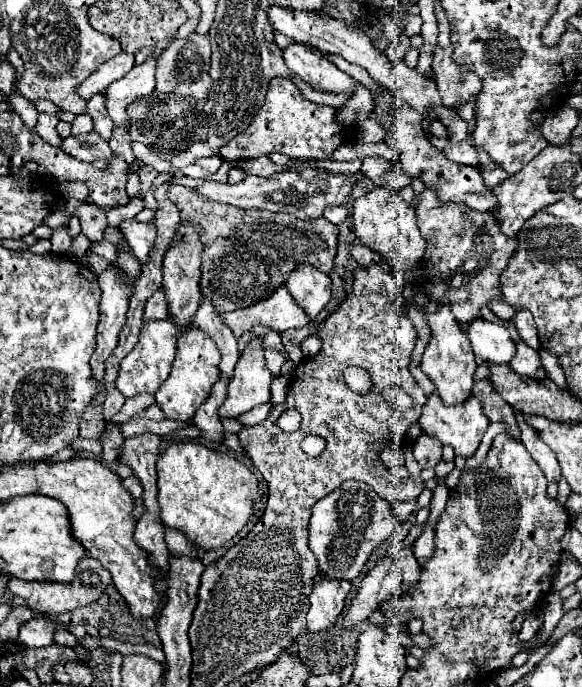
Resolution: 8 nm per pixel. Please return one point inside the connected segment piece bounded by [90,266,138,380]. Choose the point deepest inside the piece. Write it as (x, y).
(117, 288)

